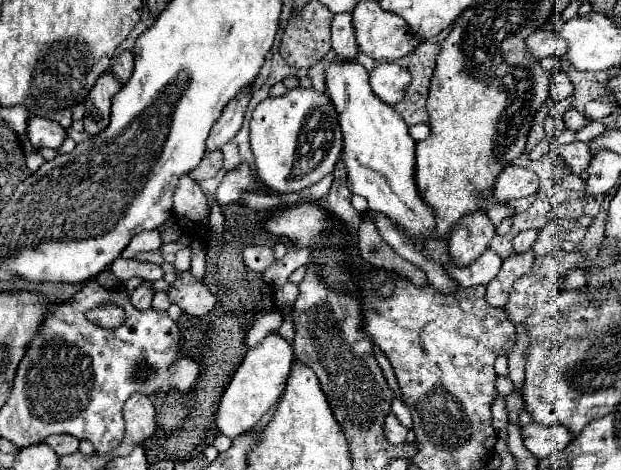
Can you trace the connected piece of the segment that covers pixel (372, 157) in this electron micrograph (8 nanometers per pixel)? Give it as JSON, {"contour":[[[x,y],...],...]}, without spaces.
{"contour":[[[335,59],[327,69],[327,95],[339,111],[343,129],[343,161],[347,165],[349,189],[367,199],[371,211],[387,215],[403,233],[415,237],[417,249],[429,259],[443,265],[447,275],[459,287],[487,285],[501,269],[501,257],[487,249],[479,259],[467,267],[455,267],[445,237],[435,237],[435,211],[423,201],[415,183],[415,141],[407,133],[403,117],[387,103],[383,103],[369,87],[369,73],[357,63],[343,63]]]}

